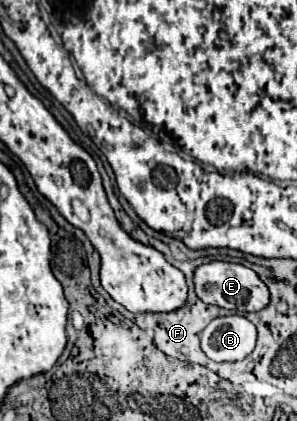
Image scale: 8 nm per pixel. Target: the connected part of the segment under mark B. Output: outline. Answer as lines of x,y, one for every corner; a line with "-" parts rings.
242,315
216,317
202,331
202,351
212,361
242,361
254,351
256,327

